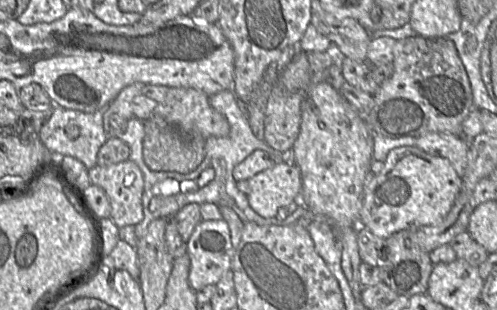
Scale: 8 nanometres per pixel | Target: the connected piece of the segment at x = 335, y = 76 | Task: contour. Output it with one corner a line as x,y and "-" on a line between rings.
331,44
325,52
309,52
307,56
311,86
326,82
340,90
347,83
342,74
342,63
346,57
335,44

